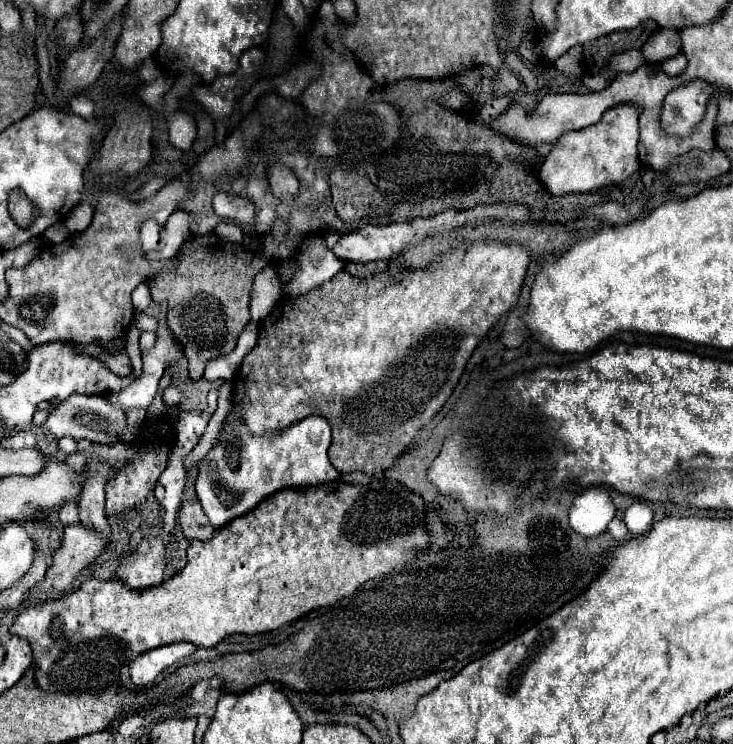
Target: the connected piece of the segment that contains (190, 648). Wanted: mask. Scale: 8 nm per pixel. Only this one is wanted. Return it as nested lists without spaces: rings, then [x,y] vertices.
[[[170,643],[158,649],[152,649],[148,653],[138,655],[130,663],[130,679],[134,685],[152,685],[154,679],[170,665],[174,665],[178,659],[188,657],[196,651],[194,643]]]

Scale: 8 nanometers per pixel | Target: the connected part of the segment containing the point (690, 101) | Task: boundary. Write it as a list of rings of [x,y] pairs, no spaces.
[[[690,81],[690,85],[682,85],[682,89],[668,93],[666,101],[662,103],[662,129],[668,135],[688,137],[694,125],[702,121],[710,93],[714,93],[714,87],[706,85],[706,81]]]

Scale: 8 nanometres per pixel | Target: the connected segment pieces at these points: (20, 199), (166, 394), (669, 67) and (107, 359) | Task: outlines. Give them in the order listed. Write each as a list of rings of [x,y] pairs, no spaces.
[[[18,189],[10,193],[8,211],[10,211],[10,215],[14,217],[14,221],[16,221],[20,227],[28,227],[30,221],[32,221],[32,217],[34,217],[32,203],[30,203],[28,197],[26,197],[22,191],[18,191]]]
[[[168,385],[163,392],[163,401],[170,405],[176,405],[176,403],[180,403],[180,399],[182,399],[182,389],[178,389],[178,387],[174,387],[174,385]]]
[[[682,53],[670,57],[670,59],[666,59],[666,61],[662,63],[662,69],[664,69],[664,73],[668,73],[668,75],[678,75],[684,67],[686,67],[686,57],[684,57]]]
[[[122,351],[122,353],[102,353],[102,355],[96,355],[96,357],[110,371],[114,371],[120,377],[128,377],[132,373],[132,363],[130,363],[130,357],[126,355],[126,351]]]

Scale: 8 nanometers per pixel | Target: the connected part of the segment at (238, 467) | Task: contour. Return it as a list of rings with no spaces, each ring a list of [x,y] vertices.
[[[310,415],[272,435],[252,435],[242,425],[232,425],[232,429],[228,425],[198,465],[200,475],[196,481],[196,493],[210,523],[220,529],[228,521],[254,509],[278,489],[336,481],[340,473],[328,459],[328,445],[330,425],[318,415]]]

